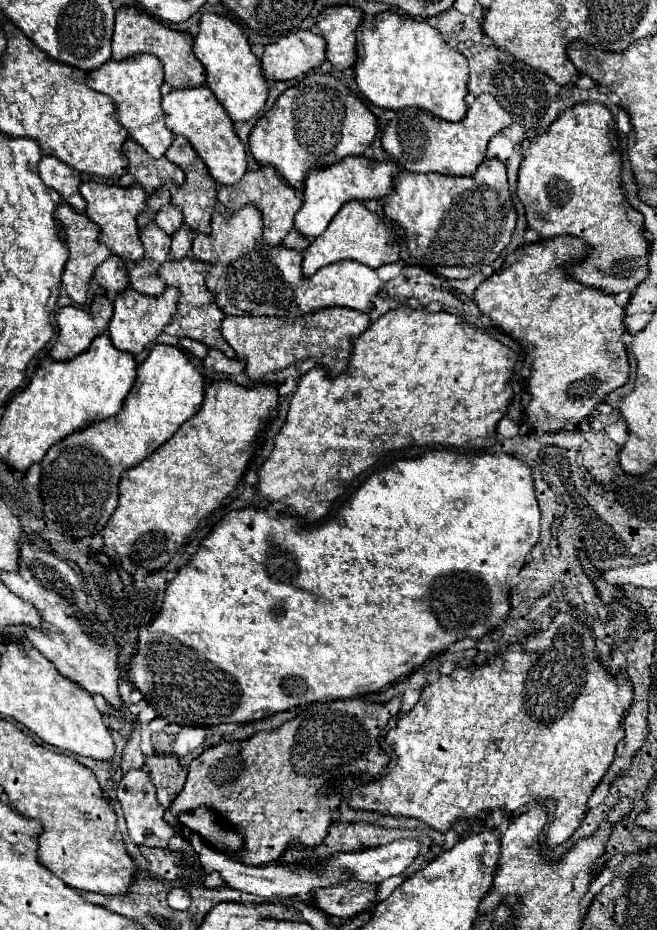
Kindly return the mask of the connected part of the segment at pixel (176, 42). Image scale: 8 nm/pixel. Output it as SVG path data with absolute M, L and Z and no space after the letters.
M123 6L117 10L115 16L115 34L113 34L113 60L123 60L123 58L131 58L135 54L153 54L161 60L163 68L165 68L165 82L171 88L199 88L205 84L205 68L203 64L195 58L193 50L193 38L187 32L177 32L171 30L169 26L159 24L155 18L151 18L149 14L137 10L137 8L129 8Z

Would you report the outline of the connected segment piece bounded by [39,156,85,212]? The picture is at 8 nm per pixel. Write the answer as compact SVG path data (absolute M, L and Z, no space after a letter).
M43 156L39 162L39 176L49 188L57 190L75 212L85 212L85 200L79 194L81 174L75 168L53 156Z

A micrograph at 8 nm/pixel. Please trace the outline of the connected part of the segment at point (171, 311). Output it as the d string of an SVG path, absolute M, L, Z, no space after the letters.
M127 288L125 292L117 294L113 304L115 304L115 314L109 322L109 338L111 338L113 346L121 352L139 354L151 342L155 342L155 338L163 332L163 328L173 320L175 312L177 312L177 304L179 304L179 292L173 288L167 288L163 296L153 298L153 296L139 294L133 288Z

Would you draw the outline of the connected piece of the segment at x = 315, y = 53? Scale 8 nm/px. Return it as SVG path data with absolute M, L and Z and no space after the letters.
M299 30L265 46L261 56L263 74L269 80L291 80L325 62L325 40L321 34Z

